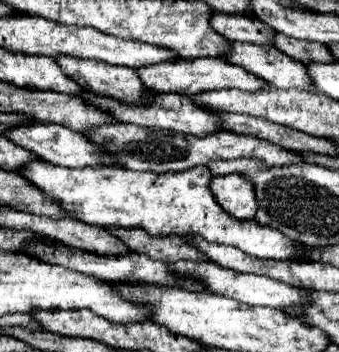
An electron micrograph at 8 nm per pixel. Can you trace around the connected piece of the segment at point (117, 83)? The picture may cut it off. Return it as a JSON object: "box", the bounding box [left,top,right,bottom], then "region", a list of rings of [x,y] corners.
{"box":[54,56,148,100],"region":[[[56,56],[54,58],[60,70],[78,82],[84,90],[94,94],[114,96],[120,100],[134,100],[142,98],[148,90],[142,86],[134,68],[128,66],[110,66],[98,60],[82,60],[72,56]]]}

